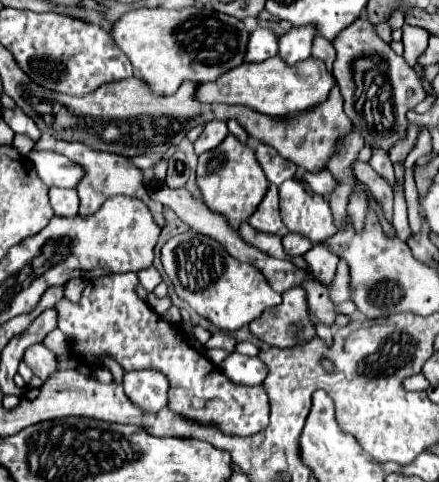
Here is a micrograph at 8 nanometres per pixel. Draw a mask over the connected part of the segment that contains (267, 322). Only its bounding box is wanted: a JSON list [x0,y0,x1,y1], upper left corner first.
[249,286,315,348]

